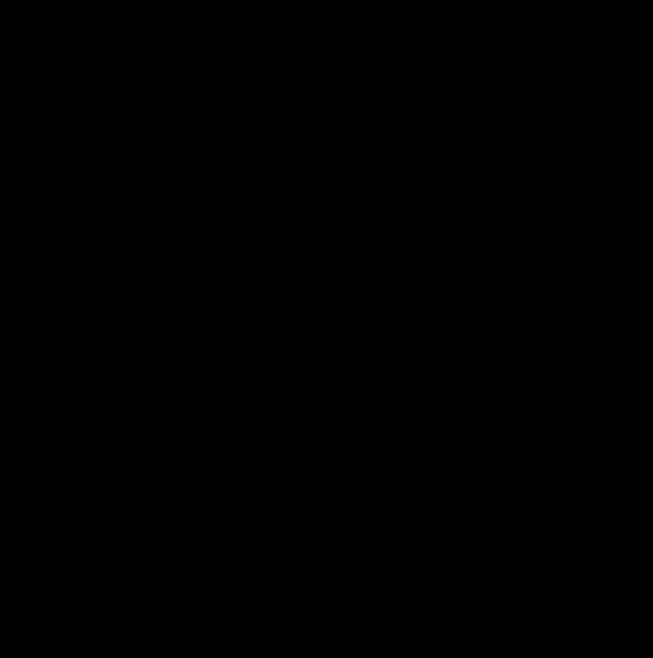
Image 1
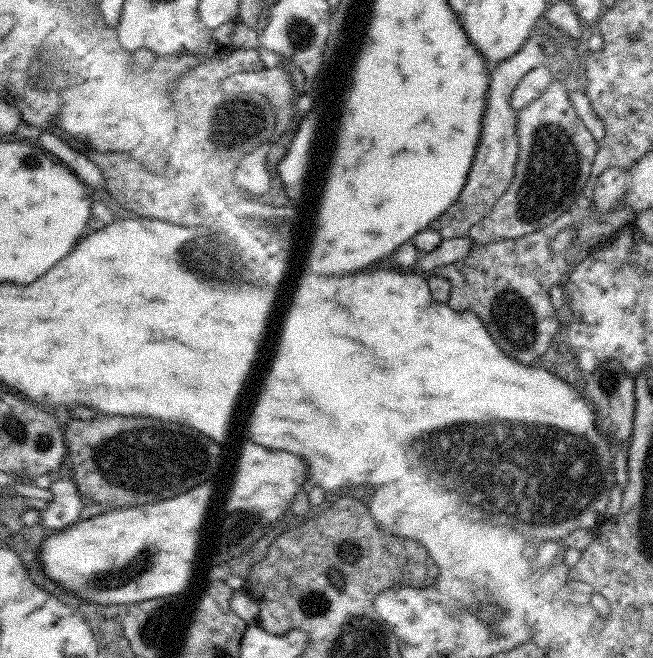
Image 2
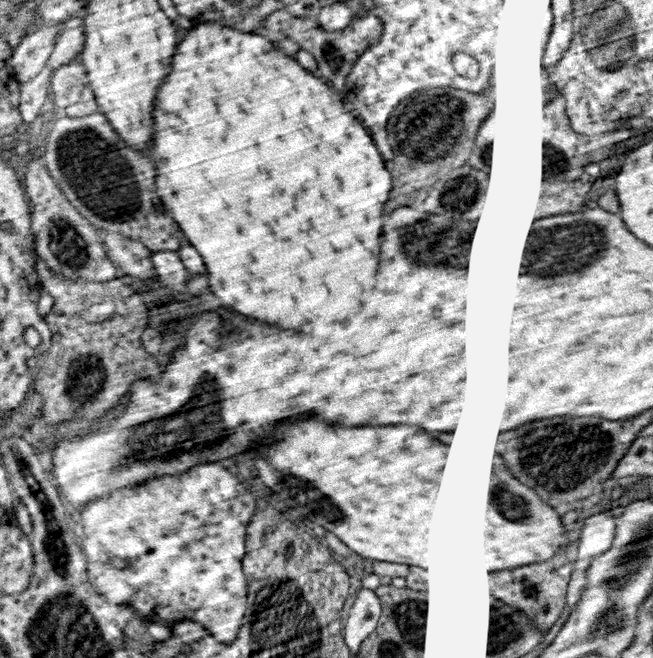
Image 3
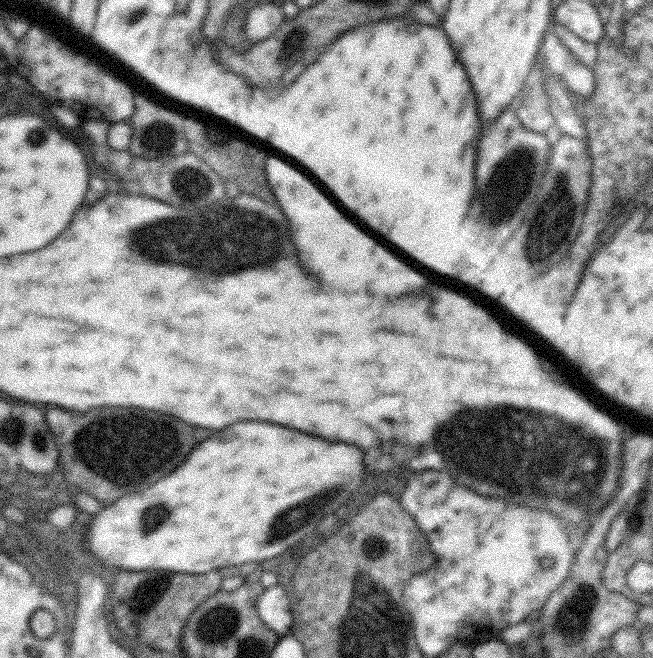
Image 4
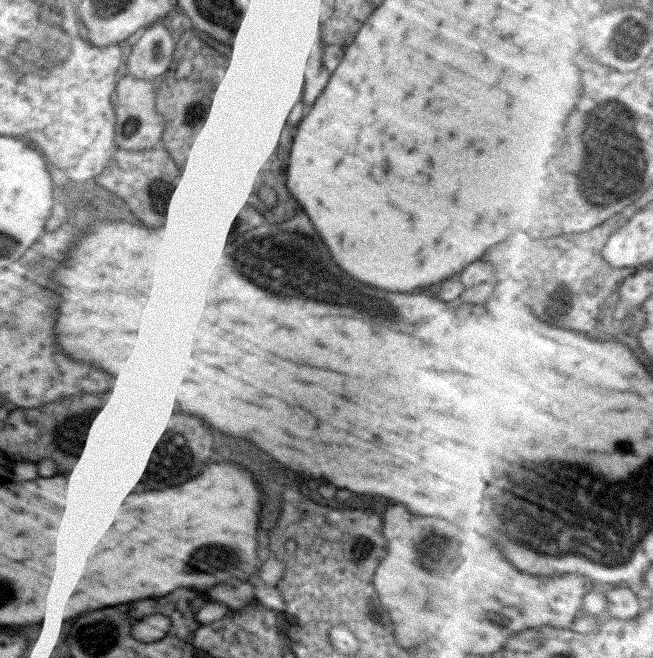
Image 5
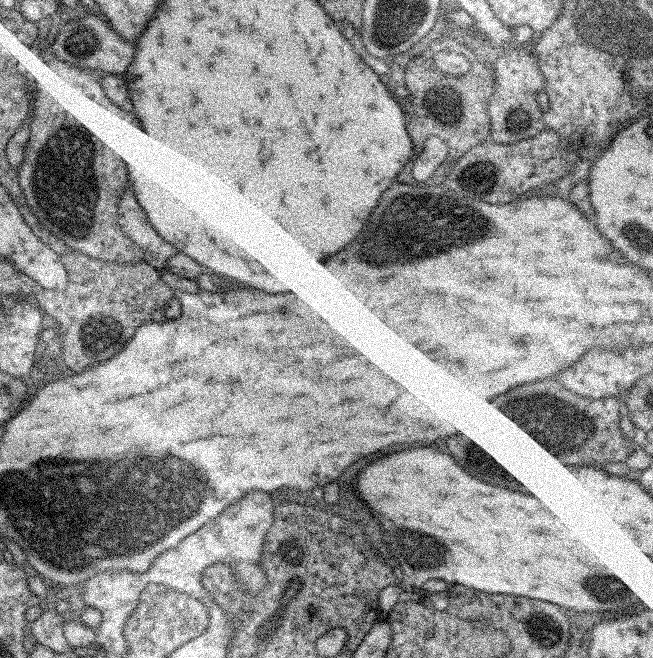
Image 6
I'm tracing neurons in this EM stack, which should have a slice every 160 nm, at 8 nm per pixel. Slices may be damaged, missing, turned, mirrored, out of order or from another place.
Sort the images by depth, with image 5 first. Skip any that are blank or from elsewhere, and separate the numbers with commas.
5, 6, 2, 4, 3

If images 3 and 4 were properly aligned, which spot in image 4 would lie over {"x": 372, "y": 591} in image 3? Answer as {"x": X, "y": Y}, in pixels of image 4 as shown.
{"x": 268, "y": 591}

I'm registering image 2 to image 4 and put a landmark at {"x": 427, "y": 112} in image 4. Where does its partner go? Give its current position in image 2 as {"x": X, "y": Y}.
{"x": 414, "y": 86}

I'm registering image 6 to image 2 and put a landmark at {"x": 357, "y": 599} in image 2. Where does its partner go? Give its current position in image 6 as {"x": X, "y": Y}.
{"x": 276, "y": 608}

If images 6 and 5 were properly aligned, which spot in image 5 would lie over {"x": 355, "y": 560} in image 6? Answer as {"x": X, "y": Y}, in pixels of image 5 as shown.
{"x": 305, "y": 566}

